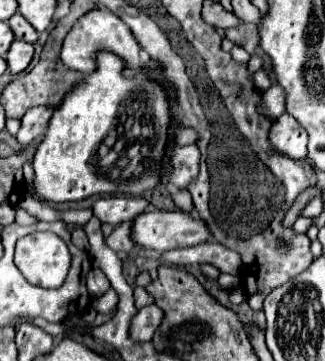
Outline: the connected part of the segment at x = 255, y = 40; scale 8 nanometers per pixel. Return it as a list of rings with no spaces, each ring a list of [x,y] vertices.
[[[242,23],[238,27],[232,27],[226,31],[228,39],[234,41],[236,45],[244,47],[248,53],[254,53],[258,49],[258,43],[260,43],[260,37],[256,33],[258,25],[248,25],[248,23]]]

